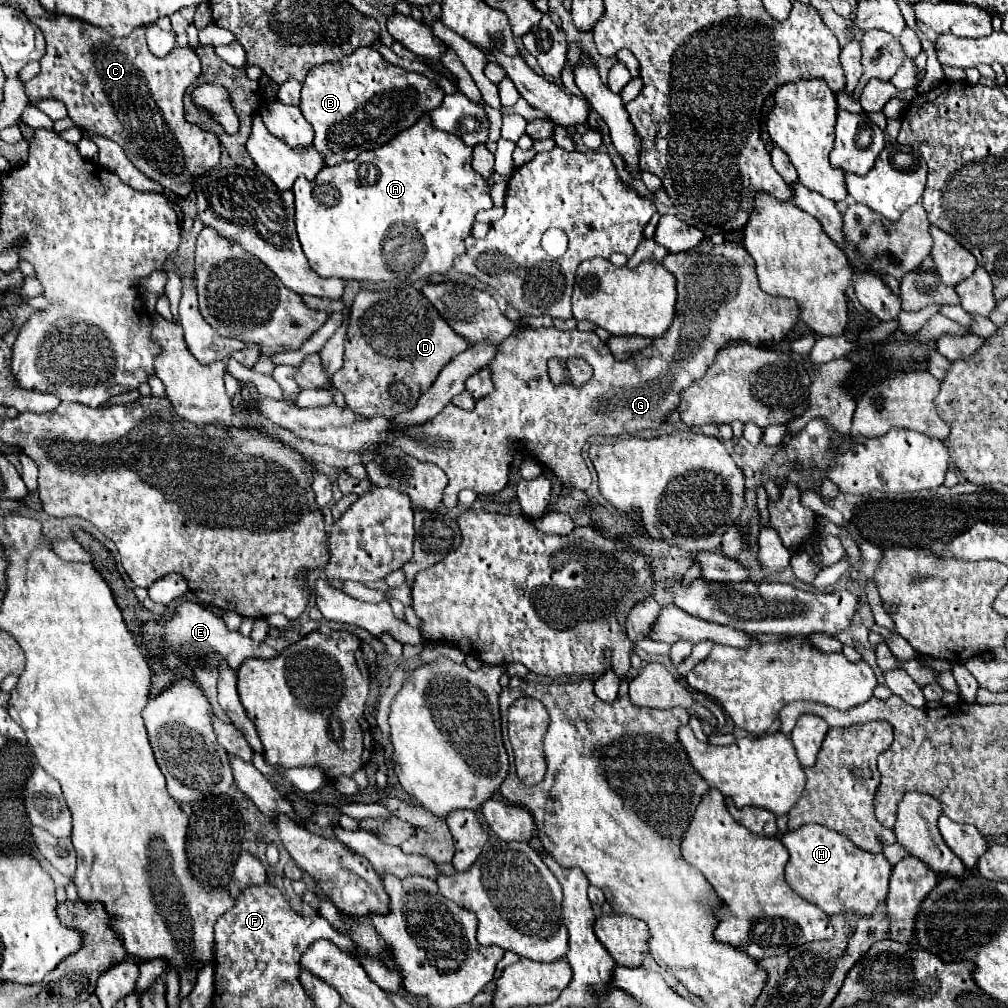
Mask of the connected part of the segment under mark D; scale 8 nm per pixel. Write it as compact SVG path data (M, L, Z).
M416 288L370 292L360 290L350 310L350 330L346 332L344 366L332 376L332 384L344 394L346 404L360 416L388 416L394 418L416 406L418 398L432 386L438 372L462 350L468 342L458 336L436 312L436 308Z

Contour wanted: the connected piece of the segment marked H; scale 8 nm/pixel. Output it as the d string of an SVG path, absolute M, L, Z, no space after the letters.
M806 824L794 832L786 832L782 844L790 856L784 868L788 886L826 914L858 910L868 916L886 900L892 866L884 854L860 850L846 836L822 824Z

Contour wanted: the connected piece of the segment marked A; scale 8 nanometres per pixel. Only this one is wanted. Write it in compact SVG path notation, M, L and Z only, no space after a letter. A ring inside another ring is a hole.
M422 116L414 126L410 126L410 130L400 132L396 138L392 138L386 146L362 152L356 160L352 162L340 162L336 166L326 166L326 170L320 170L320 174L308 182L304 178L298 178L294 182L294 196L296 196L296 230L298 230L298 238L302 244L302 250L308 258L310 268L324 276L336 276L336 278L346 278L346 280L364 280L364 282L392 282L392 280L400 280L400 282L416 282L422 278L428 278L432 274L446 274L452 268L452 262L456 256L466 252L464 246L464 238L470 234L470 228L474 224L474 216L478 210L488 210L494 206L492 196L490 196L491 186L484 182L484 178L472 170L470 166L470 156L472 156L472 148L466 146L458 136L454 134L446 134L442 130L436 130L430 124L430 116Z

